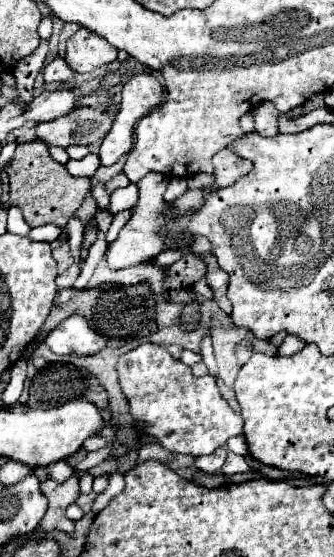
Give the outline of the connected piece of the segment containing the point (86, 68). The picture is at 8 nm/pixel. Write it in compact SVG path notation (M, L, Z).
M81 27L66 43L65 60L76 72L92 72L94 68L114 62L116 54L118 50L110 46L102 36Z

